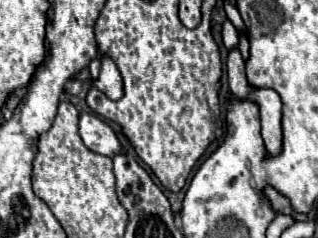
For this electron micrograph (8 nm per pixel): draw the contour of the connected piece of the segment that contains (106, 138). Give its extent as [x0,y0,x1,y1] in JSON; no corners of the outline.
[80,114,124,156]

